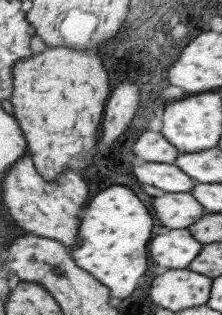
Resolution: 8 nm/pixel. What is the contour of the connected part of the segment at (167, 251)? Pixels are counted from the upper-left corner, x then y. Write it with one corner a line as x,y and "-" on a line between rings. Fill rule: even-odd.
171,229
157,235
149,243
149,257
167,269
188,268
189,261
199,253
201,245
189,235
187,229

